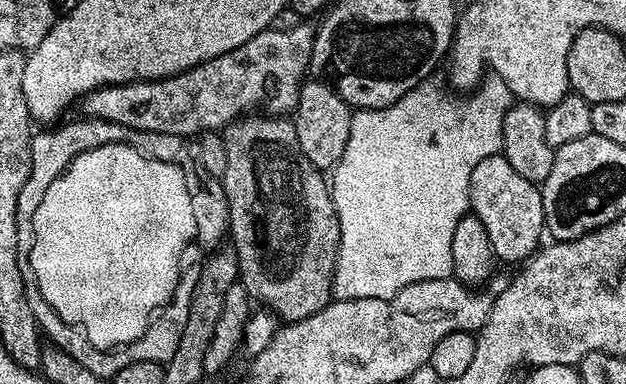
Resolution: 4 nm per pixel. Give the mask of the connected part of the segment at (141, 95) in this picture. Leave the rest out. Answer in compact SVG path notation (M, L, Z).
M300 24L293 32L262 30L253 40L172 78L102 86L81 99L82 117L109 120L145 132L199 136L258 111L258 106L271 116L286 115L299 103L299 93L311 66L313 30L307 26L310 25Z

